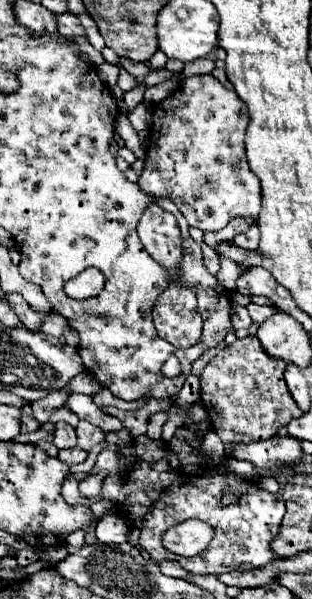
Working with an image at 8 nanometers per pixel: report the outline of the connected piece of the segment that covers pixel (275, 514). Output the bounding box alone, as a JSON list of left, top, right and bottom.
[62,450,284,574]

